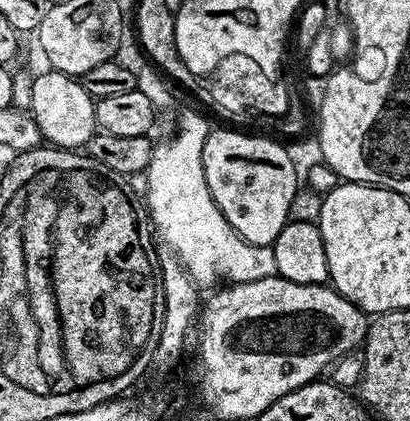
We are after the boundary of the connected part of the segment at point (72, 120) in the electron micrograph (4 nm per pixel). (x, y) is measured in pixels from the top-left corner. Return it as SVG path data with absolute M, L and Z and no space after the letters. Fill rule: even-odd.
M49 68L43 70L43 74L36 75L30 86L29 113L33 114L39 132L49 145L77 151L85 147L90 137L98 130L94 111L96 100L85 90L77 77Z

